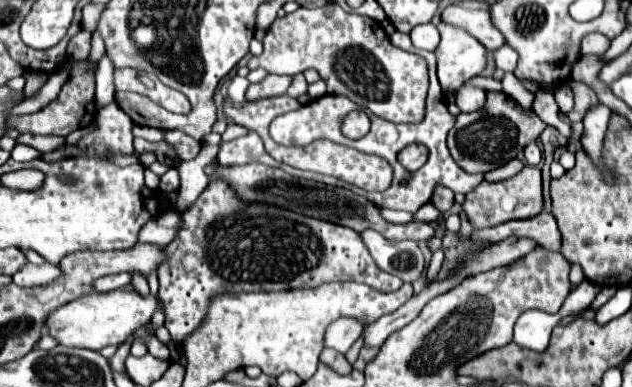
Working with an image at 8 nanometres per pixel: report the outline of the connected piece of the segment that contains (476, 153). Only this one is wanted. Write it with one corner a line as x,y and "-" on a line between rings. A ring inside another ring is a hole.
489,90
487,102
481,110
457,116
457,122
449,132
449,152
457,166
461,166
465,172
485,174
517,158
517,154
521,154
529,142
537,140
545,128
547,124
533,110
521,108
503,92

